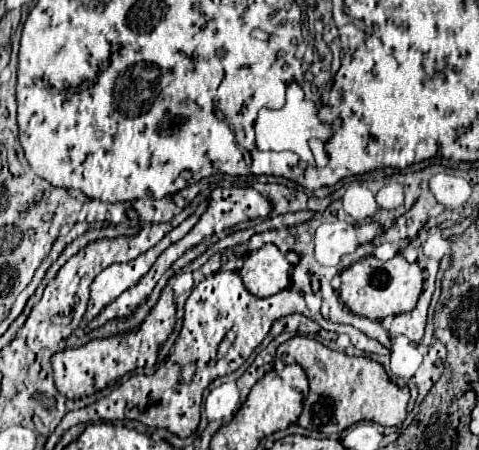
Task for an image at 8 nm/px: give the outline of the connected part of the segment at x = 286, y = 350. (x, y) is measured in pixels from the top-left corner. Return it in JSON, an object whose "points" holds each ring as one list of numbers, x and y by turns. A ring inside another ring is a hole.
{"points":[[293,337,277,349,277,359,283,363,299,363,309,377,309,395,303,403,299,425,317,433,341,433,359,421,373,421,379,425,399,425,407,417,409,389,397,387,383,365,369,357,351,357,341,351,331,351,309,337]]}

